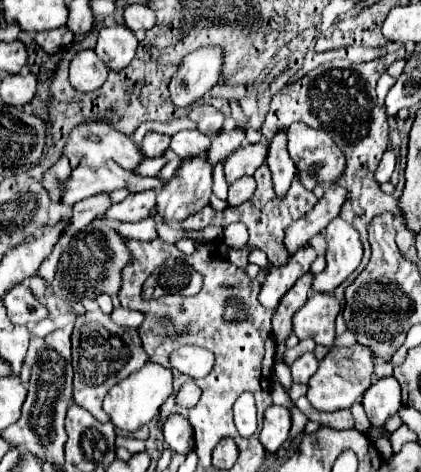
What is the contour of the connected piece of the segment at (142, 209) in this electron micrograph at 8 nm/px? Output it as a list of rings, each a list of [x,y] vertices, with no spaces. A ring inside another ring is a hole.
[[[144,190],[140,194],[130,194],[126,200],[118,204],[112,204],[106,216],[120,222],[140,222],[152,214],[154,204],[156,204],[156,192]]]

